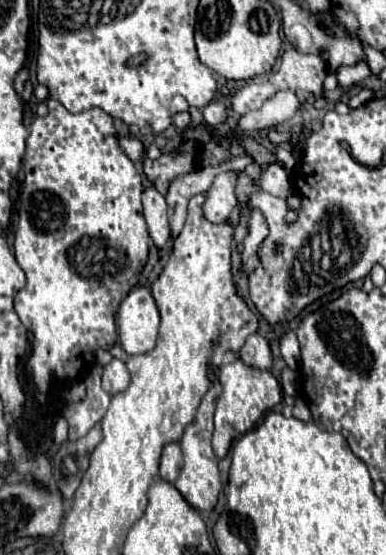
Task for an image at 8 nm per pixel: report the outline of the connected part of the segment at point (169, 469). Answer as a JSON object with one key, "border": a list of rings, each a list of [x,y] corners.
{"border":[[[171,443],[163,449],[163,455],[161,455],[161,467],[159,467],[159,477],[167,483],[173,483],[179,475],[183,467],[183,455],[181,455],[181,449],[177,443]]]}

